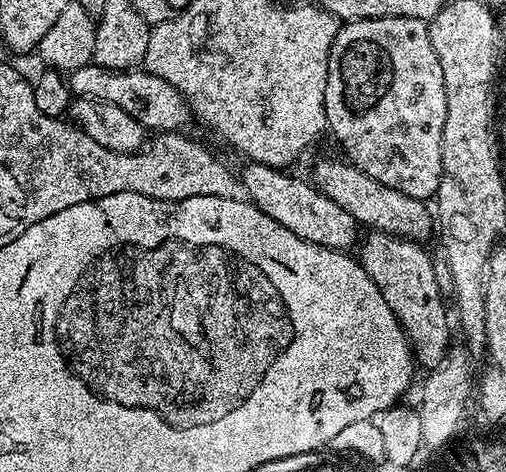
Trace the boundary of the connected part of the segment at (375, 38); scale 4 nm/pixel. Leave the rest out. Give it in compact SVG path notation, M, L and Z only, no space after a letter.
M397 16L353 20L345 23L337 32L328 55L328 73L324 87L324 122L327 131L329 133L332 131L336 135L341 150L345 152L343 155L347 163L353 164L359 172L374 178L374 182L382 182L382 186L388 186L390 190L396 190L410 198L431 201L442 178L442 126L446 126L446 82L442 82L442 62L438 62L438 54L434 54L428 24L418 18L398 18Z

